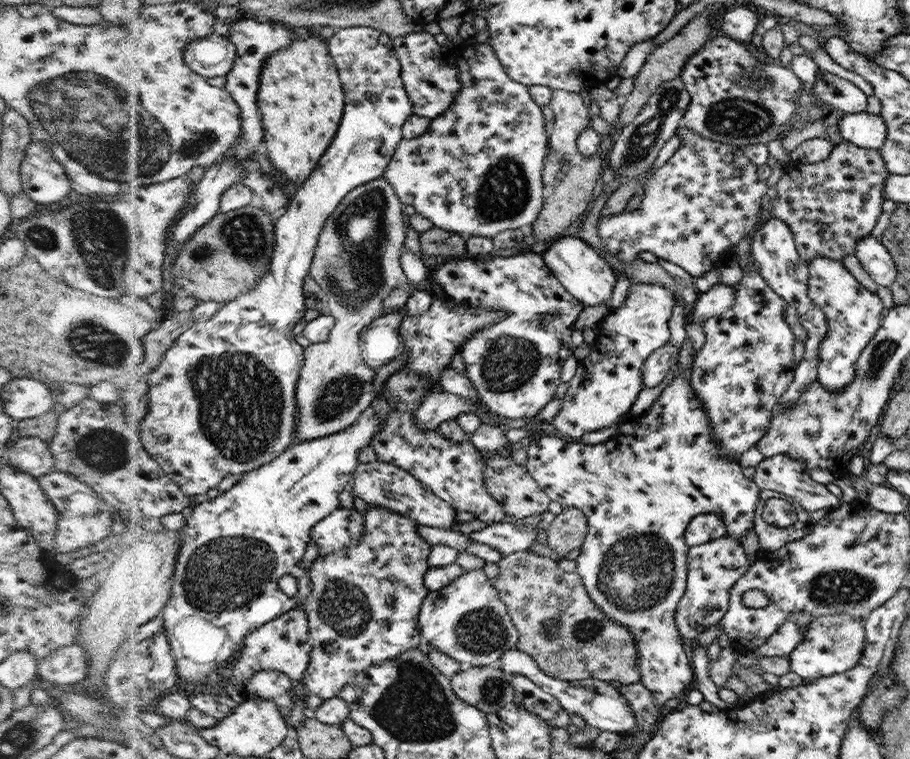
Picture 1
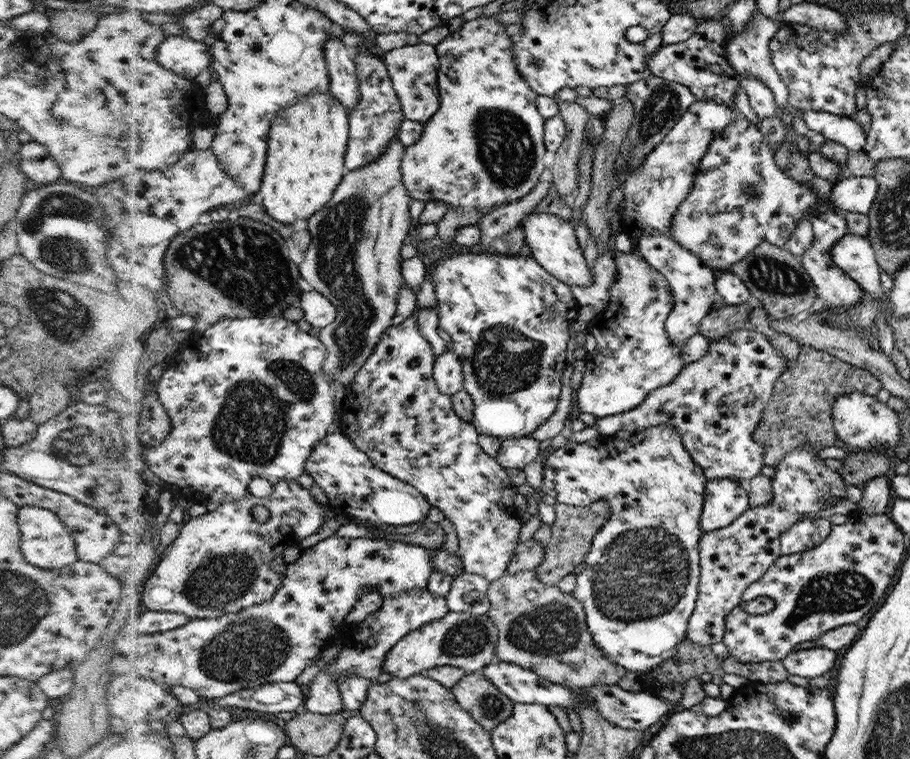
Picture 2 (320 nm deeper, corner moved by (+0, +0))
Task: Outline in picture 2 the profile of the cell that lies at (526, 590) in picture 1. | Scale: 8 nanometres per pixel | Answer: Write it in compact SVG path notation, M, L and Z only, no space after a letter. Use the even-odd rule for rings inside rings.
M523 570L516 574L508 573L499 579L492 580L488 590L488 597L490 597L491 606L487 614L495 621L499 629L499 640L495 648L495 653L499 656L498 660L507 663L516 663L518 666L536 673L538 677L544 678L556 685L563 685L568 689L596 687L599 685L617 685L618 681L625 676L627 669L622 668L615 661L608 660L608 657L603 655L602 649L598 647L595 640L592 640L591 633L587 631L586 610L580 604L580 601L576 600L576 597L572 593L564 594L557 585L547 586L547 584L543 584L537 574L535 574L535 570Z

